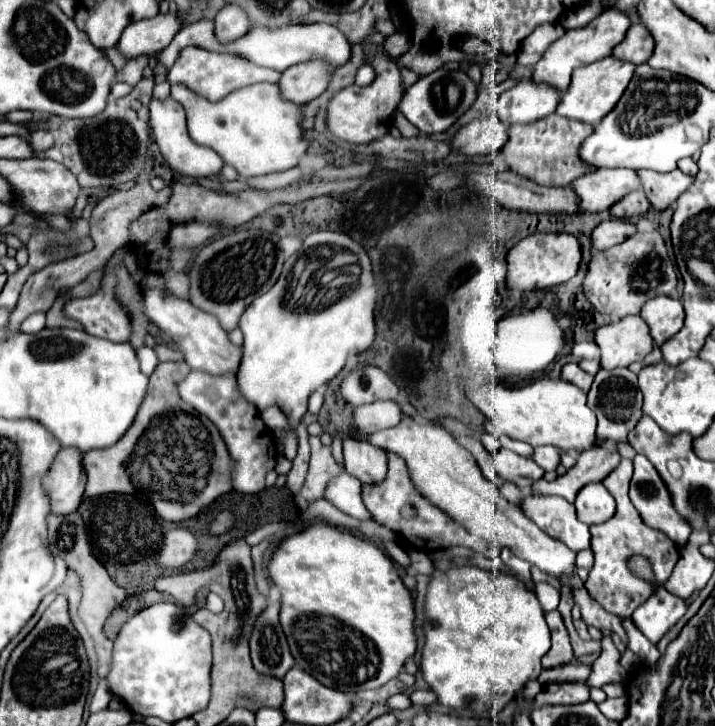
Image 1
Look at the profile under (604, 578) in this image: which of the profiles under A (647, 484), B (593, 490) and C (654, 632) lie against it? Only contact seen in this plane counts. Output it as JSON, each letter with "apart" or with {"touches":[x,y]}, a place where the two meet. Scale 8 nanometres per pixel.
{"A":{"touches":[641,515]},"B":{"touches":[615,507]},"C":{"touches":[646,600]}}

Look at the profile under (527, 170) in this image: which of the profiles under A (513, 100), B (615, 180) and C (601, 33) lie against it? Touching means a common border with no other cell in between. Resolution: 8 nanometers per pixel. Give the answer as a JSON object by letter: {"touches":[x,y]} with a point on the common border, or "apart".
{"A":{"touches":[532,122]},"B":{"touches":[579,177]},"C":"apart"}

